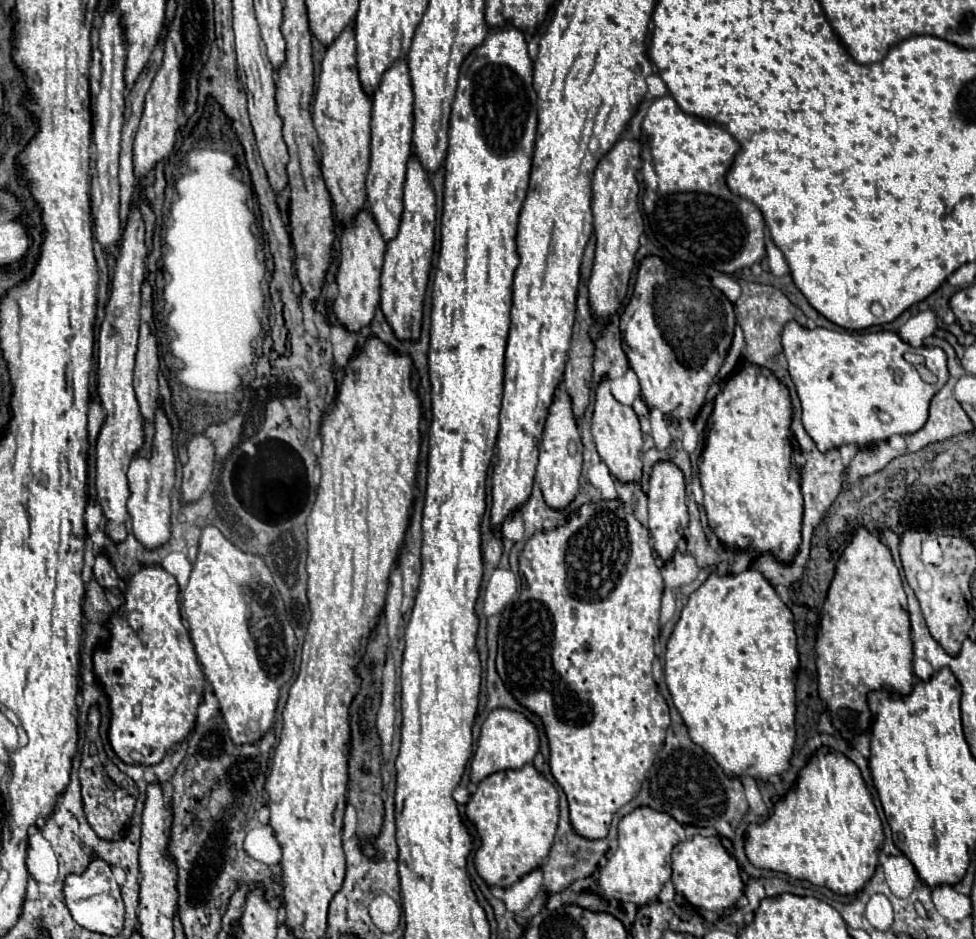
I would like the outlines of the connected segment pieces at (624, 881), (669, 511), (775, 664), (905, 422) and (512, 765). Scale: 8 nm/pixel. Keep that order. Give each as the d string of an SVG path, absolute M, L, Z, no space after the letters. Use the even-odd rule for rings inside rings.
M638 807L630 815L624 815L618 825L618 849L600 869L598 893L604 897L616 897L618 901L632 901L636 905L656 899L662 885L672 875L670 853L684 839L684 825L662 811Z
M658 461L648 481L648 529L654 539L654 551L658 553L658 557L662 557L664 561L672 557L684 535L686 525L688 525L688 511L686 511L684 473L672 461Z
M746 569L742 573L710 573L710 577L702 583L702 587L698 587L686 607L680 613L678 623L674 625L674 631L668 639L668 649L666 649L666 683L668 689L674 697L674 705L680 711L684 723L688 725L688 733L692 737L694 743L698 743L706 753L710 753L716 763L732 777L740 777L744 773L752 775L754 779L768 779L772 775L780 775L784 771L790 769L790 757L792 757L792 749L794 749L794 713L796 713L796 705L794 705L794 683L796 683L796 669L798 669L798 651L796 651L796 633L794 633L794 617L792 611L782 603L780 595L776 593L776 589L772 587L772 583L766 583L766 577L760 571L754 569Z
M796 321L786 323L782 333L782 347L784 357L788 361L790 377L800 393L802 403L802 423L808 435L814 439L820 451L830 447L842 447L846 443L854 443L858 447L866 447L872 441L884 441L890 435L898 433L916 433L928 419L928 405L938 389L948 379L946 369L946 355L940 347L920 347L914 349L904 343L894 331L832 331L824 327L806 329L800 327ZM904 353L922 353L926 357L926 367L938 377L934 385L924 383L912 363L904 359ZM894 373L902 373L902 383L894 383Z
M498 707L494 709L482 725L478 747L472 759L472 781L478 783L494 771L520 769L526 763L532 763L534 755L540 751L540 731L538 727L520 711Z

